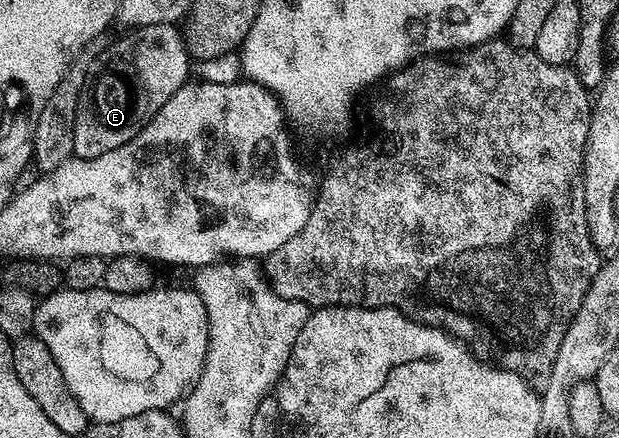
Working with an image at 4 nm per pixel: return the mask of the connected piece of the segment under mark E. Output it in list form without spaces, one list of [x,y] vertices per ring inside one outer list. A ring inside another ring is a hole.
[[[172,23],[138,27],[115,40],[84,72],[85,83],[75,113],[74,156],[94,159],[127,145],[173,94],[190,82],[189,63],[185,36]]]

